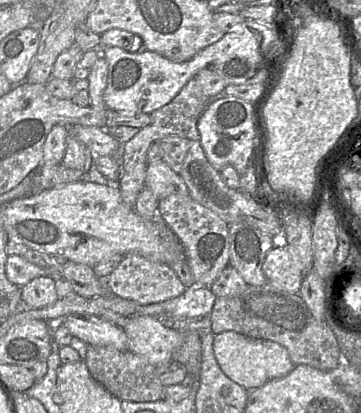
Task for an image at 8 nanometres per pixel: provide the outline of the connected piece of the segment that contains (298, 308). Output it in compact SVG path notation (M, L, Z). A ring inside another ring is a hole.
M270 282L261 286L248 286L244 292L233 297L217 297L209 316L210 331L214 335L235 331L250 338L276 342L286 348L295 366L308 365L321 371L330 371L344 362L337 339L326 320L317 320L299 293L289 293Z

